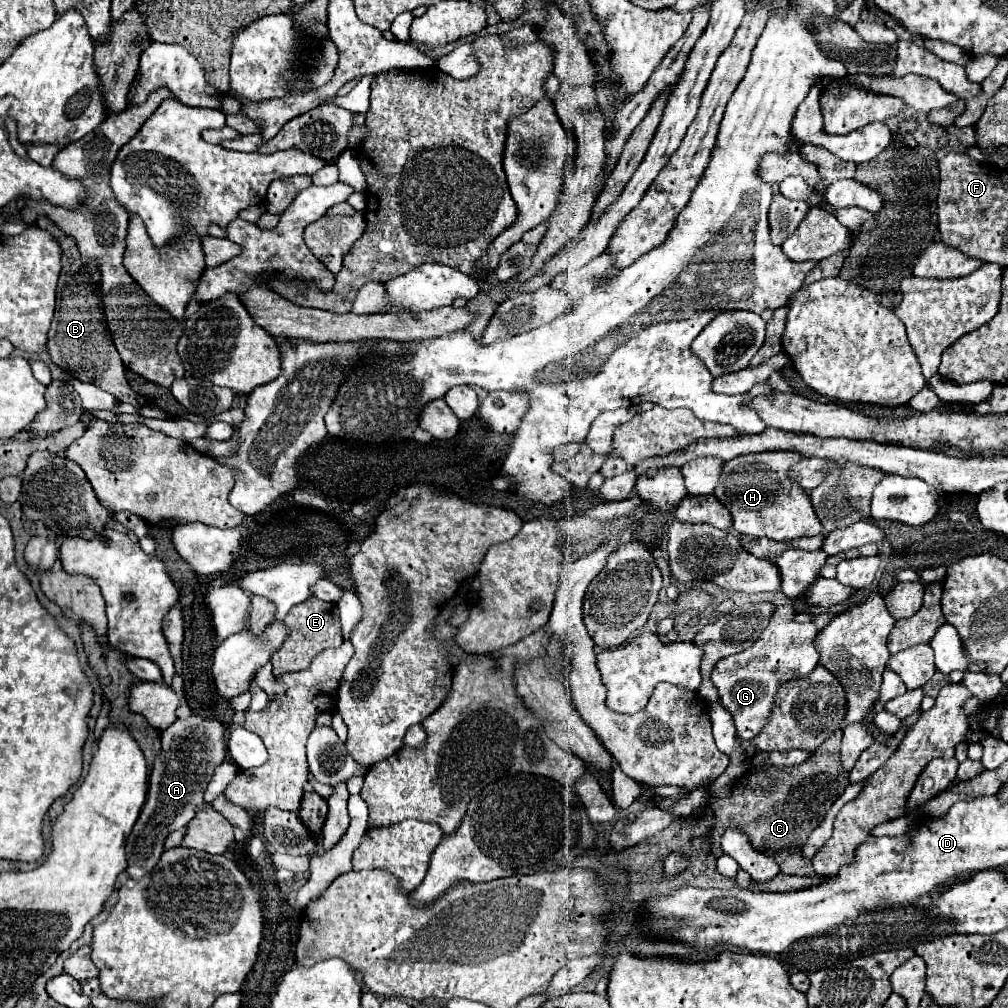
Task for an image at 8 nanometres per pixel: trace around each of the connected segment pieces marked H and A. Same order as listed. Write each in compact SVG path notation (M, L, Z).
M765 451L735 457L725 463L721 479L713 493L717 495L717 499L721 499L721 503L729 505L729 511L733 515L733 529L737 533L767 537L781 543L823 533L823 525L811 507L809 495L787 477L787 469L797 459L801 459L801 455L793 451Z
M201 715L177 719L163 731L163 751L153 765L145 807L125 843L125 855L129 863L127 875L131 879L141 879L153 871L163 853L165 837L175 829L185 829L197 807L203 805L203 791L207 789L215 767L225 761L225 741L225 725L217 719L205 719Z

